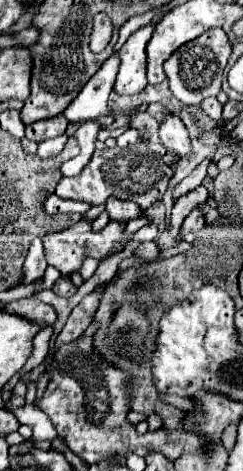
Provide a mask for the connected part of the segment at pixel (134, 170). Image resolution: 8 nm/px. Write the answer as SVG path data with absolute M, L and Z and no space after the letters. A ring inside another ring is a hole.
M132 146L132 148L104 148L96 150L90 164L72 178L62 178L56 186L56 196L68 198L68 200L82 200L88 204L104 204L110 196L118 200L132 200L136 202L142 212L154 206L154 202L160 202L166 188L168 180L172 178L170 166L162 160L160 154L148 152L146 146Z

